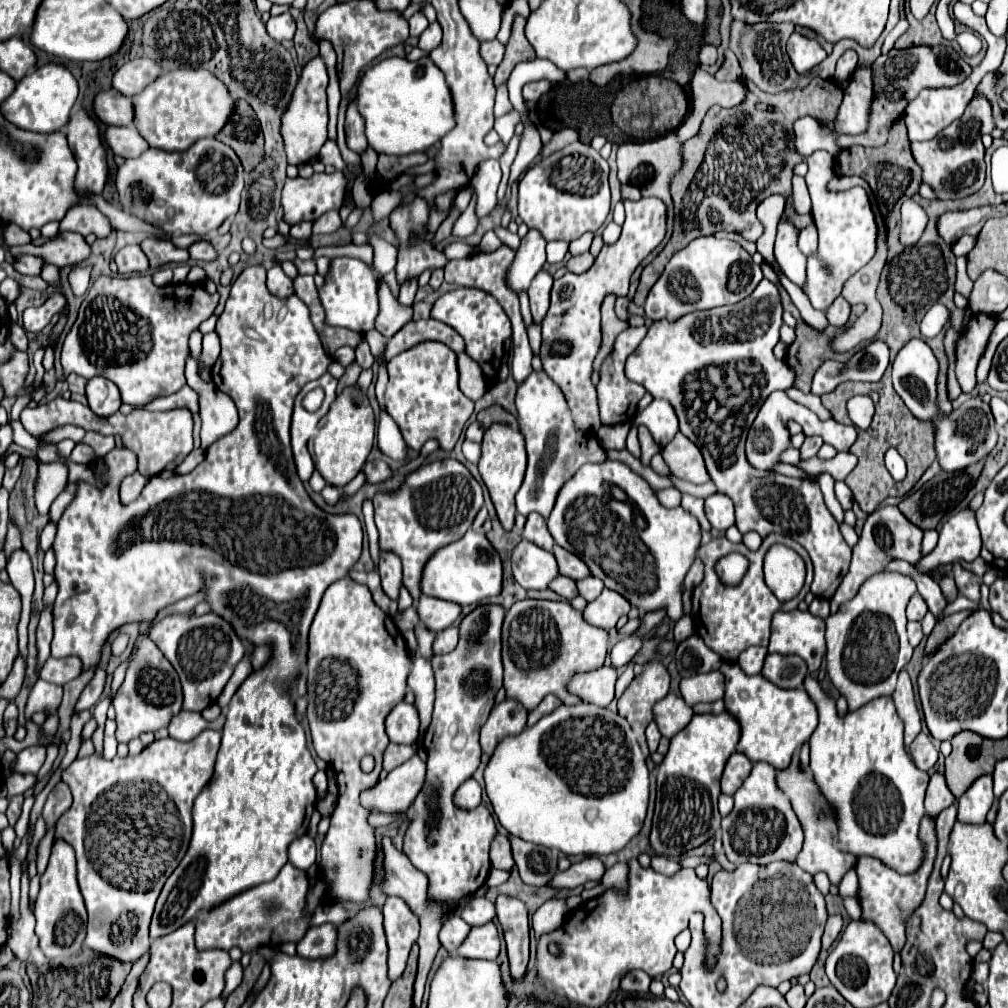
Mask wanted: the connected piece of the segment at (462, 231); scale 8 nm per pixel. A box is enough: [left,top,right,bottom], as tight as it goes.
[452,196,478,238]

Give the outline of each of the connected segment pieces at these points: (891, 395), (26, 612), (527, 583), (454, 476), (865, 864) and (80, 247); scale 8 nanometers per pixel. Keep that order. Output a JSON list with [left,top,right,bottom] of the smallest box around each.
[[822,368,936,514],[8,548,34,662],[512,540,558,590],[374,458,482,600],[856,818,936,952],[8,232,90,268]]

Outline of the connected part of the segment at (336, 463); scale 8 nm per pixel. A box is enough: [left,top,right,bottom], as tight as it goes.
[314,386,376,488]

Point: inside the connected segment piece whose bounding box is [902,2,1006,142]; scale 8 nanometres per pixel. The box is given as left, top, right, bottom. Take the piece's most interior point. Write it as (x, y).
(933, 109)

